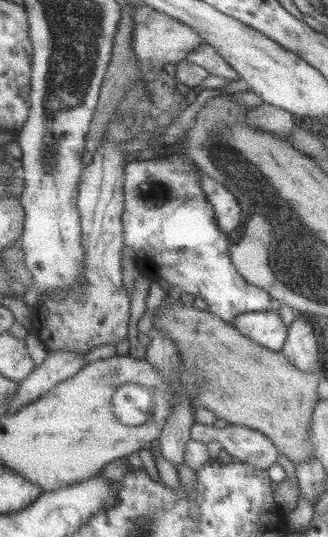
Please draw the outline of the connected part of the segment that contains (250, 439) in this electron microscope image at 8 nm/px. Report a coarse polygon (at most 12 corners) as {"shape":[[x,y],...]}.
{"shape":[[196,422],[194,440],[218,441],[235,461],[270,469],[282,454],[265,433],[244,425]]}

